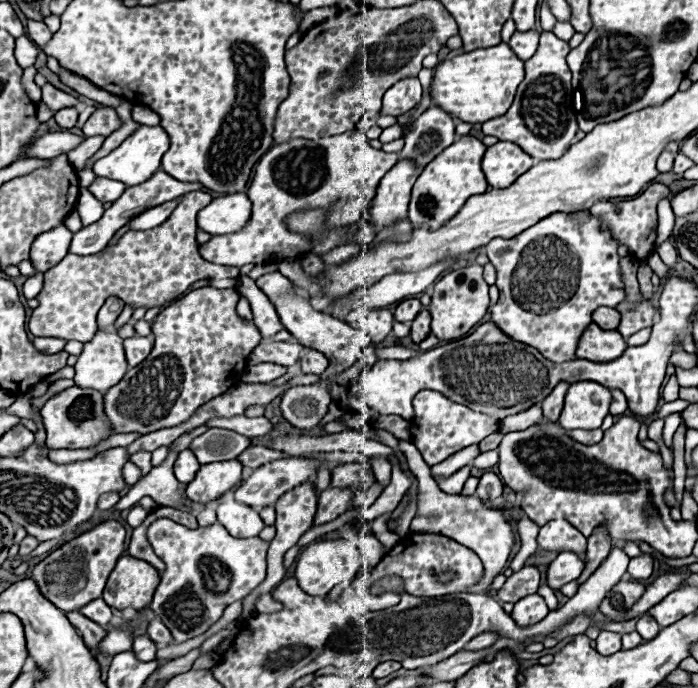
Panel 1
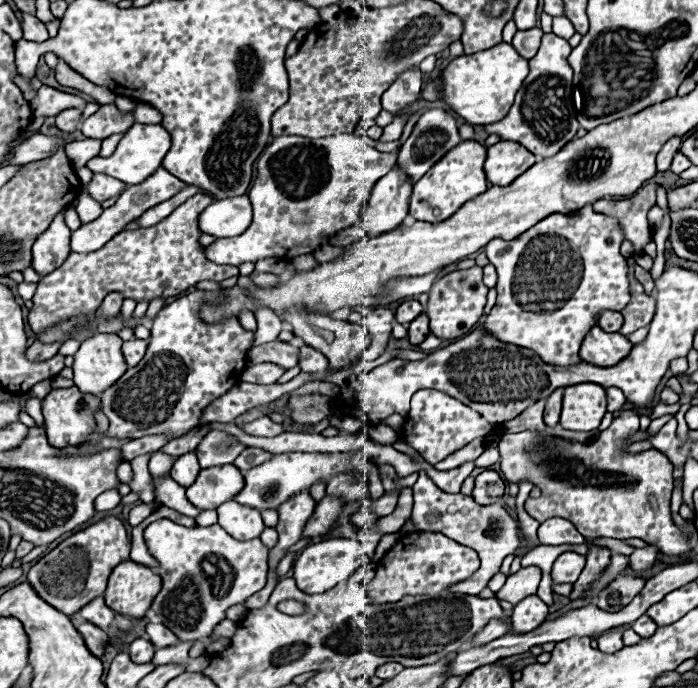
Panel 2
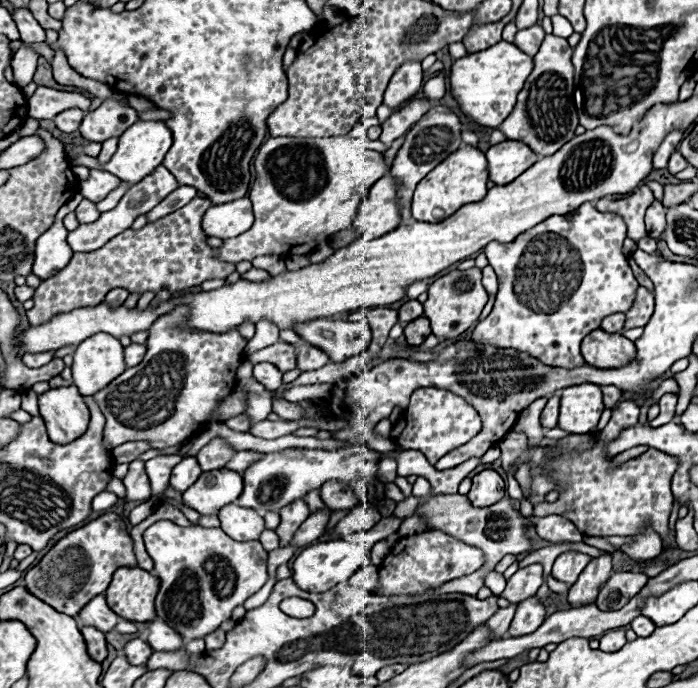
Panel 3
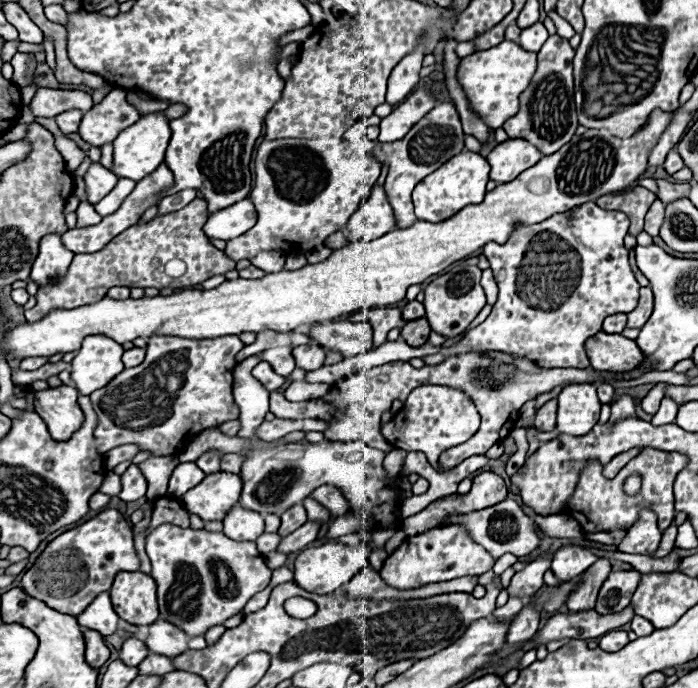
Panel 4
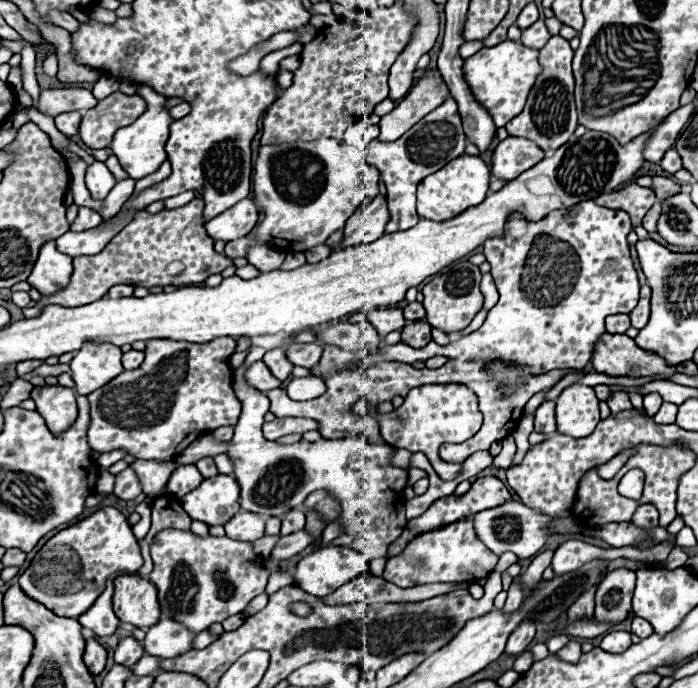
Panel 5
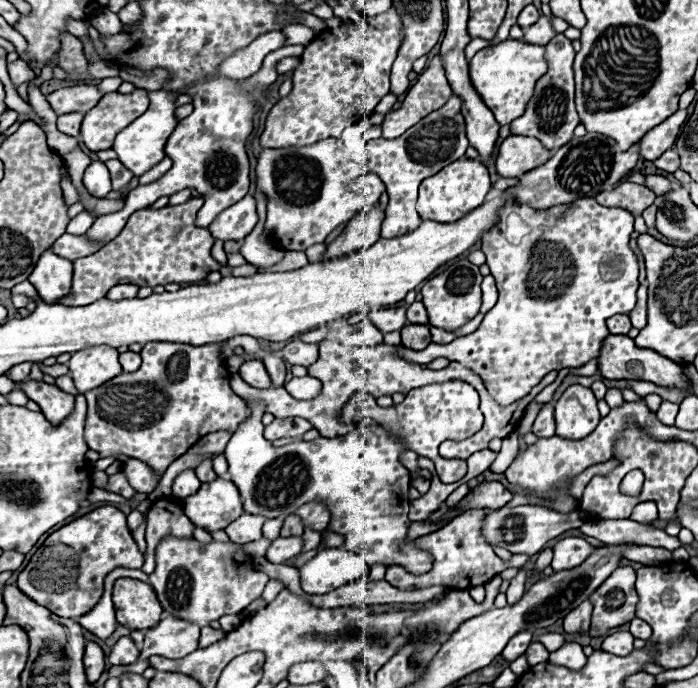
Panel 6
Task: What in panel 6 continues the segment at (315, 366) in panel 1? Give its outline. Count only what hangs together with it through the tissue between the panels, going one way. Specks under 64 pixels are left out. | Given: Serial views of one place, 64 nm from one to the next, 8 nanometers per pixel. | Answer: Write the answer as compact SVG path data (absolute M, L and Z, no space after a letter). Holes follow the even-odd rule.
M294 340L282 348L282 358L292 366L312 366L318 360L318 344Z

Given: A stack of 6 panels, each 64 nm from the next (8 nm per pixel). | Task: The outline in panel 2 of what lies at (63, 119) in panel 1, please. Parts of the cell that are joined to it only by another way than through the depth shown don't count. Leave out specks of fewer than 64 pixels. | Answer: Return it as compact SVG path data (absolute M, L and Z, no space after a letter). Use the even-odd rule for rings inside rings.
M68 108L64 112L60 112L56 116L56 126L64 132L74 132L78 128L78 122L80 122L80 116L82 116L82 110L78 108Z

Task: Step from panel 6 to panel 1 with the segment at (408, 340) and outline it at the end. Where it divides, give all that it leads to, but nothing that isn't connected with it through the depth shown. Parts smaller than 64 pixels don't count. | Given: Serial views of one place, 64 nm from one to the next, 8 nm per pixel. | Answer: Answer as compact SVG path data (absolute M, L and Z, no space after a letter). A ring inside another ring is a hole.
M422 310L422 312L414 318L414 322L412 322L412 330L410 330L410 336L412 336L412 340L414 340L416 344L430 336L430 314L428 314L426 310Z

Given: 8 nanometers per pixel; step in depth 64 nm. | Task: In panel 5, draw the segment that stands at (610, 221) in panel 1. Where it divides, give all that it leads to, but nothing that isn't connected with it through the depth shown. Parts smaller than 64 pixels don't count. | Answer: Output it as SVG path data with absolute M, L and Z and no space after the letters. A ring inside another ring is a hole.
M626 184L624 188L620 188L612 194L598 196L596 204L606 206L606 208L622 208L624 212L630 214L632 224L636 226L642 222L642 216L654 204L654 192L650 188L644 188L638 184Z

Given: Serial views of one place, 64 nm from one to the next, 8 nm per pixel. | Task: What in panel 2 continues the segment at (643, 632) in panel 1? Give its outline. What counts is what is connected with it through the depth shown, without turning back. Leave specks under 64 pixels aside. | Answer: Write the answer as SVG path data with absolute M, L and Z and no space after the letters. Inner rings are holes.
M640 616L634 624L632 624L632 630L638 634L638 636L642 636L642 638L648 638L648 636L652 636L652 632L656 632L656 624L648 618L648 616Z

